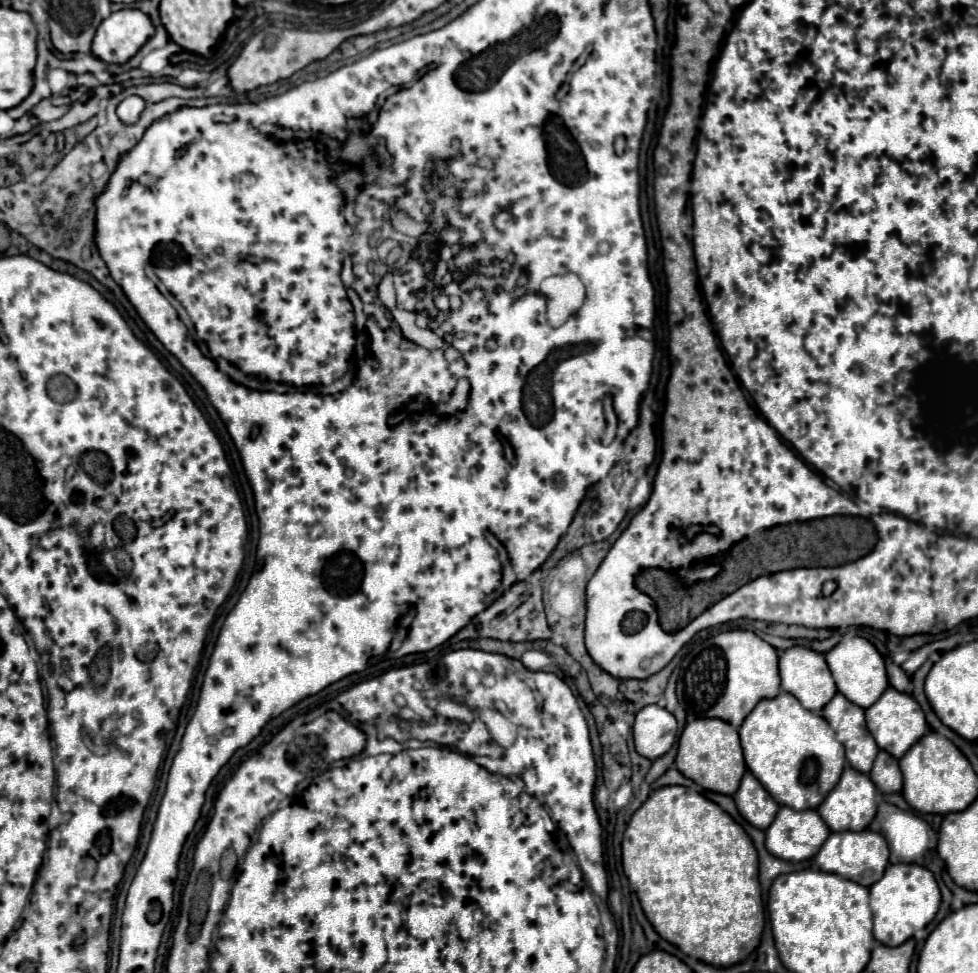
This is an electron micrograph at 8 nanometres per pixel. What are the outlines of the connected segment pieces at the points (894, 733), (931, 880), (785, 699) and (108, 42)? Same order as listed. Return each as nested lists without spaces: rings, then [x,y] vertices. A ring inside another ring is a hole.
[[[888,686],[884,690],[884,694],[878,698],[876,704],[872,704],[870,708],[866,708],[866,724],[870,734],[874,734],[874,740],[878,742],[878,746],[890,754],[894,754],[894,758],[902,758],[902,754],[922,736],[928,732],[928,724],[924,718],[924,712],[920,708],[920,704],[914,700],[914,696],[898,692],[896,688]]]
[[[888,864],[882,878],[870,886],[870,908],[874,914],[874,938],[878,942],[886,942],[886,946],[898,946],[898,942],[906,942],[908,938],[912,938],[916,928],[924,928],[934,920],[940,908],[940,888],[934,874],[920,864]]]
[[[788,692],[760,700],[738,732],[748,770],[778,798],[778,804],[794,806],[794,810],[806,810],[806,806],[816,808],[836,786],[842,766],[846,766],[842,742],[838,742],[826,718],[806,710]]]
[[[122,8],[98,26],[92,54],[108,64],[122,64],[142,48],[150,34],[154,34],[154,26],[142,10]]]

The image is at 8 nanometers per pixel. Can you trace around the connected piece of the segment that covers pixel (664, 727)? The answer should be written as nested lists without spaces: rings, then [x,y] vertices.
[[[650,704],[636,714],[636,722],[632,730],[634,730],[636,752],[640,756],[656,760],[672,748],[676,740],[678,724],[676,718],[666,708],[660,708],[658,704]]]

